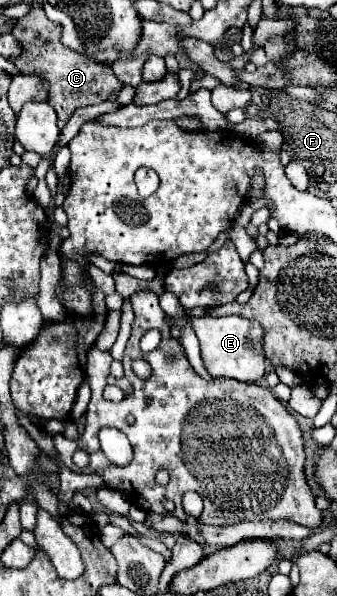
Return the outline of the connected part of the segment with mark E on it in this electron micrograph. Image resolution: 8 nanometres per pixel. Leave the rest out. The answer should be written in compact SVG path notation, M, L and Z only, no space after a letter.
M237 315L229 317L197 317L191 319L201 345L201 357L205 369L213 377L229 377L245 383L255 383L265 375L265 355L263 355L263 329L255 321L247 321Z

